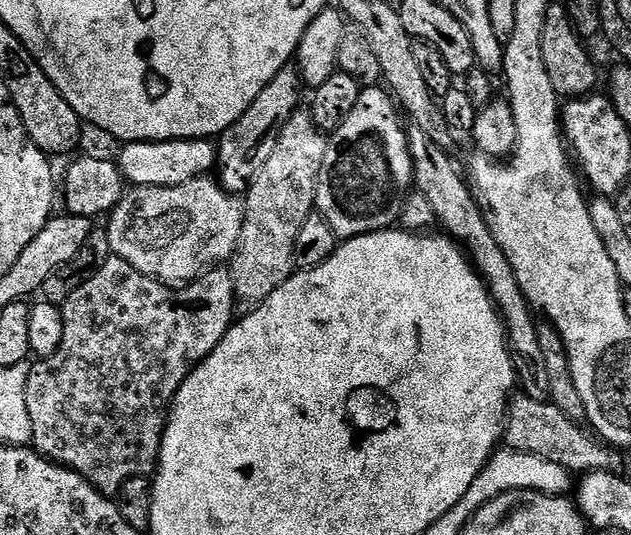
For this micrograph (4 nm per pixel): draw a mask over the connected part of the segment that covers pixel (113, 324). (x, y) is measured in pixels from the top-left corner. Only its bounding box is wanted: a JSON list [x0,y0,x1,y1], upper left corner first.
[27,256,238,496]

